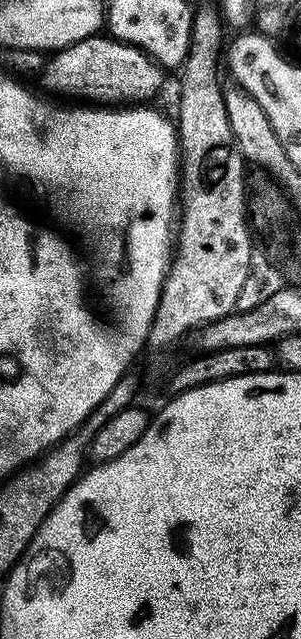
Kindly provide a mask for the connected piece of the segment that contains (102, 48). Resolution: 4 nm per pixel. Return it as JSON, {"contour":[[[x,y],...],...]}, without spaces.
{"contour":[[[106,33],[76,41],[76,45],[55,51],[47,59],[50,60],[42,67],[43,92],[53,93],[66,101],[89,101],[94,105],[130,105],[135,101],[153,100],[150,98],[165,85],[168,75],[167,68],[159,65],[151,55]]]}

